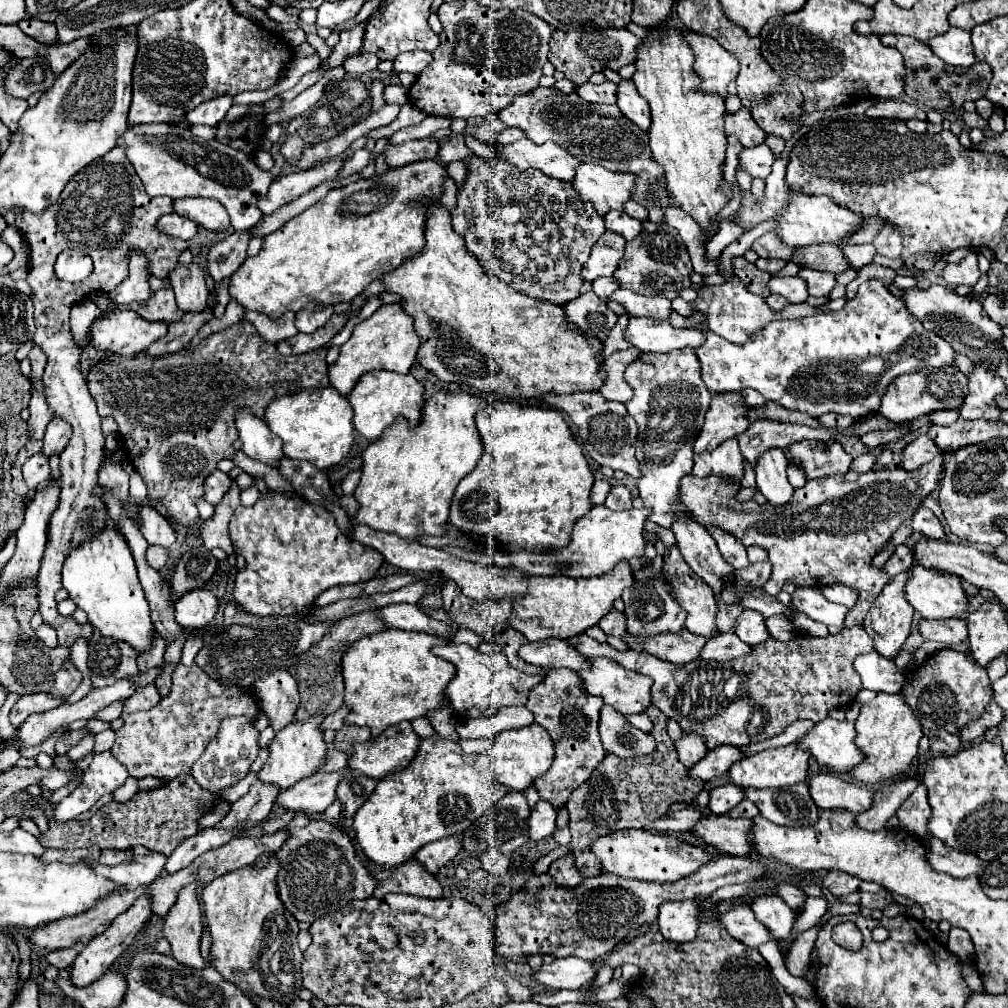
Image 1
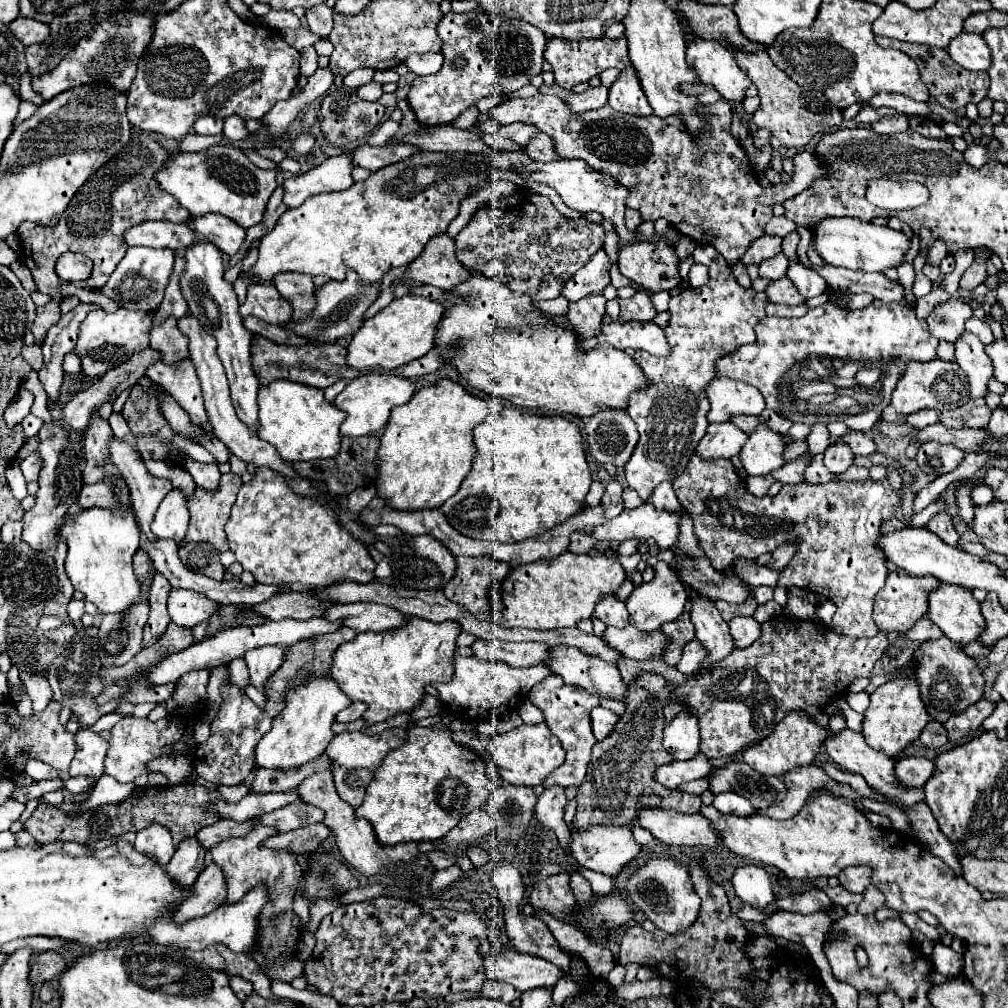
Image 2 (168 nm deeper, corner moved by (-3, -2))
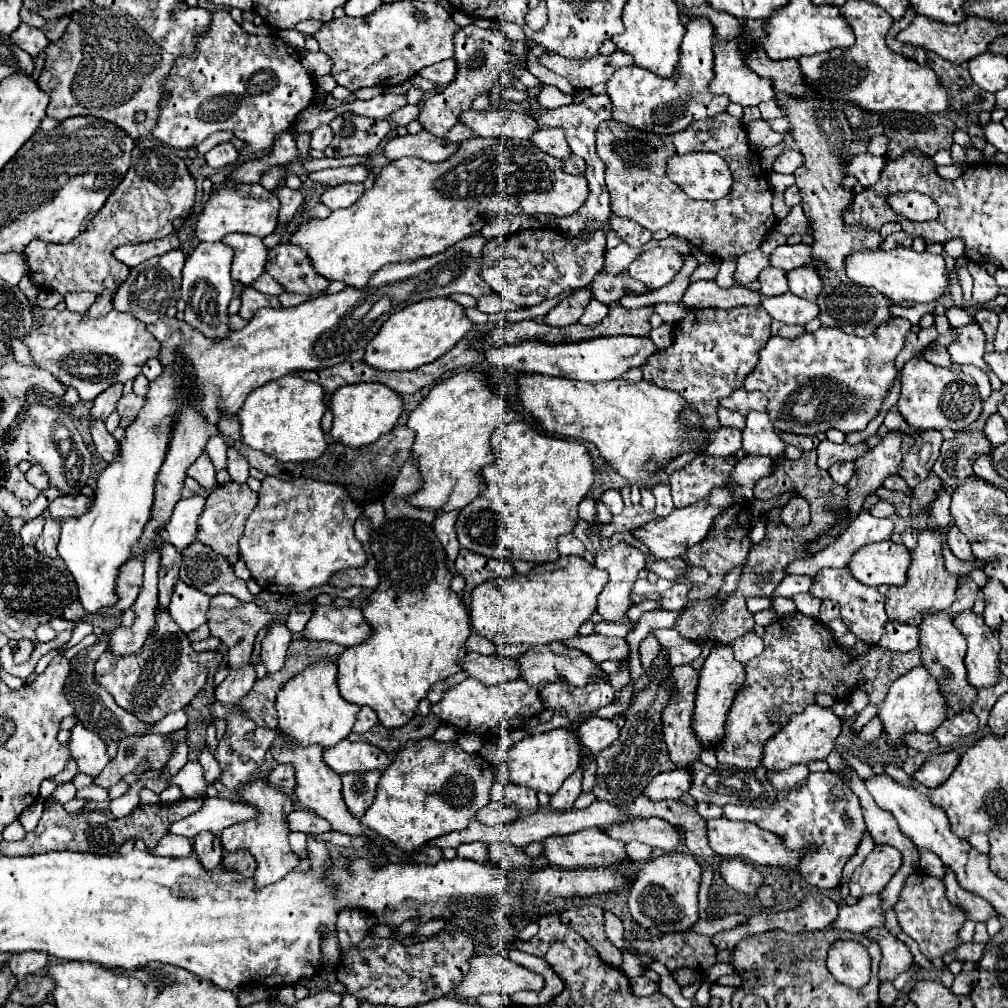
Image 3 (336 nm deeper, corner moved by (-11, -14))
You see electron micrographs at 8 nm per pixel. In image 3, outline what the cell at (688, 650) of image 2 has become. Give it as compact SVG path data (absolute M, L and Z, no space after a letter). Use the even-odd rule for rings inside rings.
M673 628L667 630L653 630L661 646L669 652L669 664L681 666L693 662L701 654L701 646L695 642L685 642Z

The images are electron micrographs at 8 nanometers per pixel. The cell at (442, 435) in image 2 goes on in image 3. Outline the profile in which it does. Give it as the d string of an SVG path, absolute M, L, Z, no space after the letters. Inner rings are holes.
M457 372L433 386L407 420L409 430L415 432L411 458L423 480L421 488L407 496L407 502L415 508L435 512L461 510L473 502L473 498L485 488L483 468L495 460L489 436L515 418L519 420L521 416L509 408L504 395L491 392L481 372Z

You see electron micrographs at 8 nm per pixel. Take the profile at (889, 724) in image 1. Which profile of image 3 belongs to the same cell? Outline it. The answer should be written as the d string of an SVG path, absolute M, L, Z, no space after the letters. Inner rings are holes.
M919 666L919 668L913 668L913 672L907 672L905 676L901 676L901 680L891 684L887 698L879 706L877 716L883 722L883 732L885 732L885 740L887 740L889 748L897 750L897 748L905 746L905 736L909 732L933 734L939 728L939 724L947 718L947 712L945 712L943 696L937 690L935 678L931 678L925 672L925 668Z

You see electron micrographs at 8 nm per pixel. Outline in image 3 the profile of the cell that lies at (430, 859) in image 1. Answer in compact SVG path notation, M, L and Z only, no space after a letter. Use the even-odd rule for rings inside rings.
M489 802L485 808L481 808L481 812L477 812L475 820L479 824L485 824L485 826L497 826L497 824L505 824L505 822L513 822L517 820L519 814L517 810L513 808L507 808L505 804L501 802Z

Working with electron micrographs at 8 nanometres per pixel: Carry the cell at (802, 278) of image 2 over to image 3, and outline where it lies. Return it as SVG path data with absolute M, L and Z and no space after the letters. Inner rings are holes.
M797 268L787 274L789 280L789 290L795 296L803 296L809 302L817 302L817 296L821 294L821 276L813 268Z

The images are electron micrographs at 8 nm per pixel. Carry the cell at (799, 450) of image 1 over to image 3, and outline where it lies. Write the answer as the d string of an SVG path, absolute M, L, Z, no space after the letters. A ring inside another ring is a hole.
M837 462L837 464L833 464L829 468L829 474L837 484L847 484L849 478L853 476L853 472L855 472L855 464L853 462Z

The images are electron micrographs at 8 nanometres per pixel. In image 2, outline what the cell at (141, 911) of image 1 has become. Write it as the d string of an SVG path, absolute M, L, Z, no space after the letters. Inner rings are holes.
M195 836L183 838L183 842L177 846L171 862L165 868L177 884L193 886L197 876L205 868L205 854L207 850L199 844Z

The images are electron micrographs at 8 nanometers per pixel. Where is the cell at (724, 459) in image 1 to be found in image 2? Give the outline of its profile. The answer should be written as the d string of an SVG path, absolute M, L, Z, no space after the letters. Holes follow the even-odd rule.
M731 422L709 424L707 434L701 438L695 452L701 452L701 456L731 458L731 456L739 454L741 444L745 444L745 436L747 434L743 430L739 430L737 426L733 426Z

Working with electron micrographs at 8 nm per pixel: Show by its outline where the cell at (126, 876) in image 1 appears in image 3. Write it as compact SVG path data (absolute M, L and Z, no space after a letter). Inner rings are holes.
M167 834L159 840L159 844L153 848L153 854L157 856L173 856L173 858L185 858L191 856L193 846L189 844L189 838Z

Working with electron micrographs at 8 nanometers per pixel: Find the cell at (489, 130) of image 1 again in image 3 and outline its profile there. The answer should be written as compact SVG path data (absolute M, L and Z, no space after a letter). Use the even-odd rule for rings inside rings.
M561 128L537 130L529 140L533 140L533 144L537 148L541 148L541 152L545 152L549 156L553 156L553 154L559 154L559 158L569 156L569 146L565 144L565 136L563 136Z

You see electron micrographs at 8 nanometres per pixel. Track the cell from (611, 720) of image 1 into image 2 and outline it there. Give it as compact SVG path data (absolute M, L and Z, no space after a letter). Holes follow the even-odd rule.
M597 706L597 708L591 710L591 730L593 730L593 736L597 740L603 740L611 732L613 724L617 724L615 712L611 712L603 706Z

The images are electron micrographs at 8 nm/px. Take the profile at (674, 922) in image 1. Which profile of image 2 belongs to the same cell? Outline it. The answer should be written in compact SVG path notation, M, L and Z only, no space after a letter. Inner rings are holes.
M667 856L649 858L639 870L635 870L625 882L625 894L633 910L643 912L645 918L669 934L689 928L689 924L697 920L697 910L701 908L701 898L695 894L689 870L679 860Z

